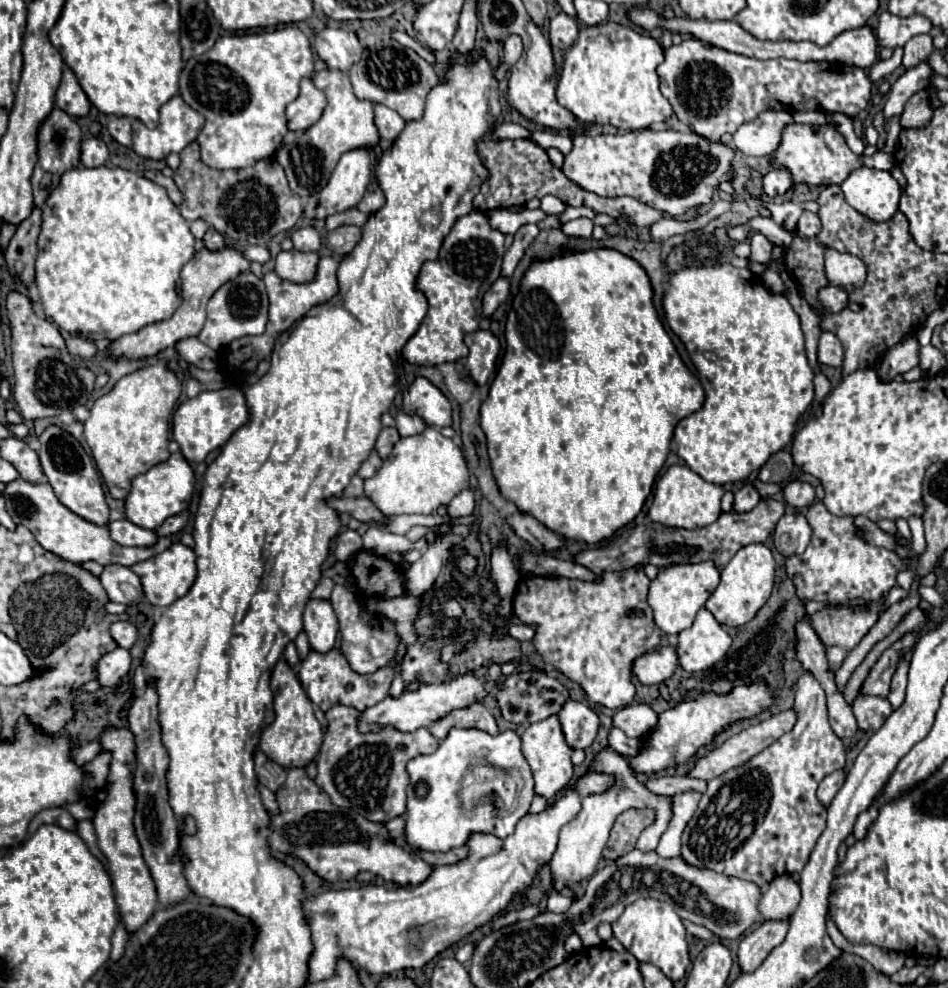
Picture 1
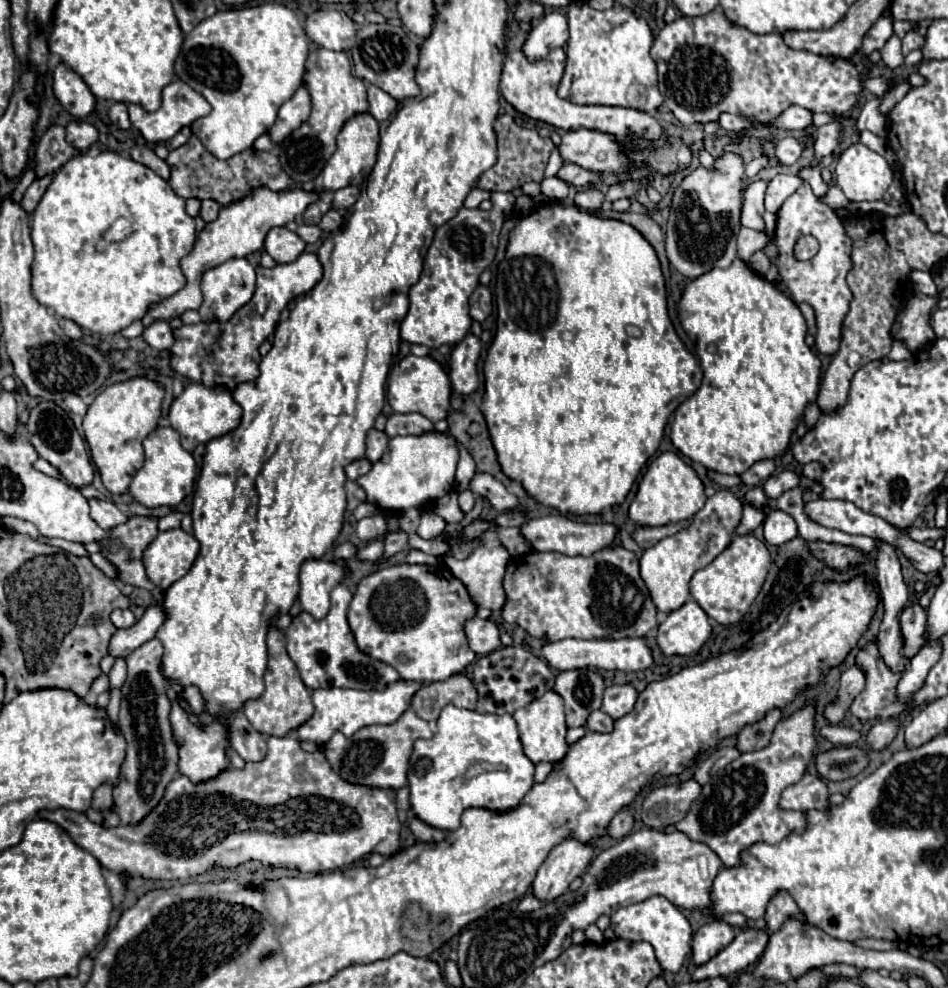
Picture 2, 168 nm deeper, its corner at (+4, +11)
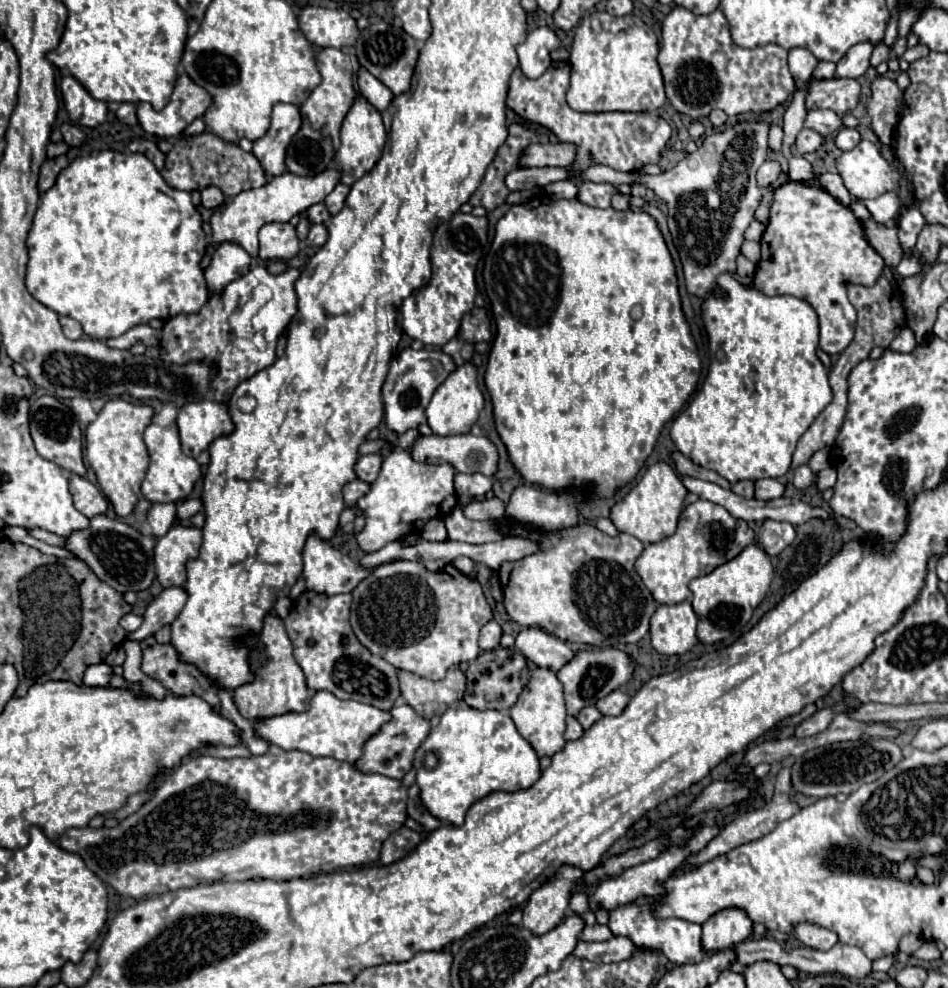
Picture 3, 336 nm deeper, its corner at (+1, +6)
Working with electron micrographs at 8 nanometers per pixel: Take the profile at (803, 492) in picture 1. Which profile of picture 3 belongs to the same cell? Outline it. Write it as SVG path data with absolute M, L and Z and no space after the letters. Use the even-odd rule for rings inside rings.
M763 478L755 480L755 498L757 500L773 500L781 498L785 492L785 486L775 478Z

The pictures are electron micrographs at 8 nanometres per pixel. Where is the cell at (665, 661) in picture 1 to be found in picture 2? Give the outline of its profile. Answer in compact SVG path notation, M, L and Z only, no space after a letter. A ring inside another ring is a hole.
M562 639L556 643L548 643L542 647L542 657L546 657L548 665L558 671L568 669L584 669L584 667L596 667L606 671L644 671L654 663L652 651L646 645L644 639L594 639L594 641L582 641L582 639Z

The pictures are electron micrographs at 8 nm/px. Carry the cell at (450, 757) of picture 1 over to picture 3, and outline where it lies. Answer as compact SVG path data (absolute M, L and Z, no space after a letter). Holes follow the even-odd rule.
M455 706L447 708L441 714L439 724L435 728L431 728L429 736L425 738L425 742L419 746L419 750L415 754L413 766L417 770L417 786L421 788L421 800L427 806L427 810L435 818L447 820L449 824L455 824L455 826L461 826L471 804L485 798L487 794L491 794L495 790L505 790L505 792L523 790L523 788L533 786L537 782L537 778L541 776L537 752L517 732L517 728L507 712L455 708Z

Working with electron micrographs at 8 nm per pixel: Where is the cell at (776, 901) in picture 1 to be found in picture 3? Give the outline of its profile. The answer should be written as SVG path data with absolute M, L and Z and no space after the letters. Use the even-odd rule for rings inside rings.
M797 924L793 930L793 936L799 938L805 946L815 950L829 950L833 944L837 944L837 934L811 924Z

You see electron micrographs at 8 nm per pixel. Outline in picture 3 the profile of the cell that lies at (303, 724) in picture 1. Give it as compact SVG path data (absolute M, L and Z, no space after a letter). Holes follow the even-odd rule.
M273 610L263 620L263 628L257 634L257 644L259 644L257 662L251 660L253 680L233 690L233 700L241 716L247 720L257 720L257 718L269 718L287 712L307 712L311 694L305 684L305 674L297 664L297 660L293 658L293 646L285 632L283 620Z

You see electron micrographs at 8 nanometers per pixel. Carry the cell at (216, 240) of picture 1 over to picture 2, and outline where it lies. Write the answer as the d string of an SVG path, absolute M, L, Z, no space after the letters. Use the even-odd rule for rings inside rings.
M210 199L202 201L202 211L200 211L200 217L204 219L204 223L214 221L214 219L218 217L218 213L220 213L220 205L218 205L216 201L210 201Z

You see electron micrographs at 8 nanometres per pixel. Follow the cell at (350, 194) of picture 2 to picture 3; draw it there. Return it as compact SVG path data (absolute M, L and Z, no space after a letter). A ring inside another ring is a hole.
M339 182L339 184L333 188L333 192L325 198L325 206L327 206L327 210L329 210L331 216L337 214L337 212L343 208L347 194L349 194L349 186L345 186L345 184Z

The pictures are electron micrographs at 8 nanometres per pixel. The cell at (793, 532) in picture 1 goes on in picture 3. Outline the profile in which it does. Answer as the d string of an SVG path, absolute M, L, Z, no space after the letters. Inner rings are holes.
M765 520L757 534L757 542L769 556L781 554L781 550L785 550L785 546L793 542L793 538L795 528L789 522L777 522L777 520Z

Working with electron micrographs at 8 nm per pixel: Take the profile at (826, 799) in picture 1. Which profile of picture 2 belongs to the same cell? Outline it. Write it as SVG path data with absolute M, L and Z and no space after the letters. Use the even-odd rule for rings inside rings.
M806 773L796 785L788 787L780 799L782 809L830 809L830 793L826 781L816 773Z

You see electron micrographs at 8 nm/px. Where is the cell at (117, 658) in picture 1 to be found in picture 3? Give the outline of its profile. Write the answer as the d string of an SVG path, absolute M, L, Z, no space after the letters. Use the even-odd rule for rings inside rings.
M173 586L173 588L165 588L149 606L145 612L145 620L143 624L129 634L131 640L145 640L147 636L153 636L159 628L163 628L165 624L171 624L179 612L183 610L187 600L187 592L183 586Z

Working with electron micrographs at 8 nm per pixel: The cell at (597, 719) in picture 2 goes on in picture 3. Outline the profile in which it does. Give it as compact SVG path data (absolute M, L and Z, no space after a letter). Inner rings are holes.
M585 706L585 708L581 708L581 710L579 710L579 716L577 716L577 720L581 722L581 726L583 726L585 730L591 728L599 718L601 718L601 712L599 712L595 706Z

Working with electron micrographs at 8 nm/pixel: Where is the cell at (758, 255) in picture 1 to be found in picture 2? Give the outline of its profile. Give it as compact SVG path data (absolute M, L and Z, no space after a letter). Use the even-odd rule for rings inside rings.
M752 181L744 193L744 201L742 201L742 225L750 227L754 231L764 233L764 191L766 191L766 183L764 181Z

